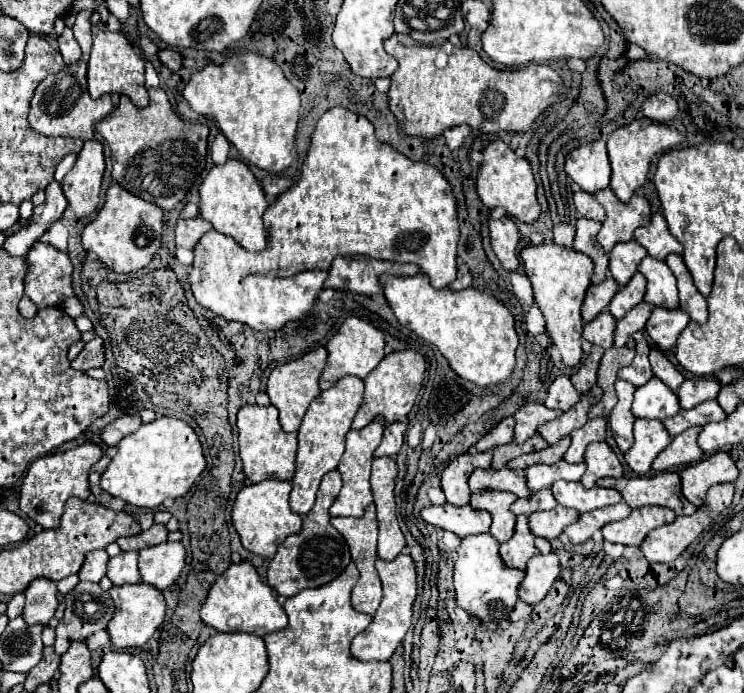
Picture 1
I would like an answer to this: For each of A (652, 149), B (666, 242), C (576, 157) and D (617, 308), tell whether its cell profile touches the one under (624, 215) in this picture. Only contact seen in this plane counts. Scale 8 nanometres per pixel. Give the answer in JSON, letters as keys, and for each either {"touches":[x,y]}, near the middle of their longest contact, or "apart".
{"A":{"touches":[619,198]},"B":{"touches":[642,226]},"C":{"touches":[601,189]},"D":"apart"}

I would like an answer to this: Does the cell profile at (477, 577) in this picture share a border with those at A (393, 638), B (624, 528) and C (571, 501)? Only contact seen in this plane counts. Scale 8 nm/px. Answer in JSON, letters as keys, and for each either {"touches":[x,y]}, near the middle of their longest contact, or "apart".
{"A":"apart","B":"apart","C":"apart"}

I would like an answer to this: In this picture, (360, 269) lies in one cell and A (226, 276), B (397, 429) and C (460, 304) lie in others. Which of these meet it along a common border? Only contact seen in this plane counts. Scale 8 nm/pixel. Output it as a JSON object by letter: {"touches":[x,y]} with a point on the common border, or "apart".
{"A":{"touches":[374,258]},"B":"apart","C":{"touches":[393,275]}}

